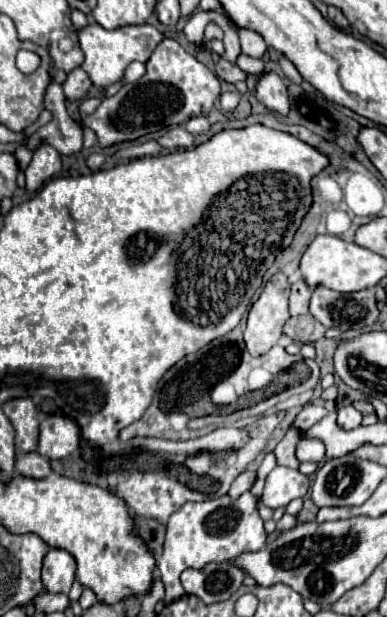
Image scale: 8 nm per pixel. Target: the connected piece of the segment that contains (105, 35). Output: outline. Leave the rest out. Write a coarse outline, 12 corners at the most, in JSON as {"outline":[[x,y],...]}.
{"outline":[[149,24],[77,30],[97,88],[147,62],[163,34]]}

